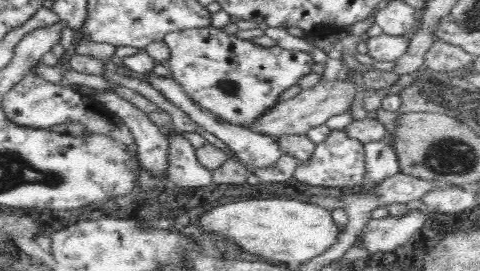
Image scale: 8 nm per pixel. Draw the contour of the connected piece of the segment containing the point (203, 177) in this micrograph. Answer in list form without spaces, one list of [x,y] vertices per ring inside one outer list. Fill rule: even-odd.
[[[183,134],[165,136],[170,145],[168,180],[183,188],[199,188],[211,184],[213,172],[199,163],[191,142]]]

